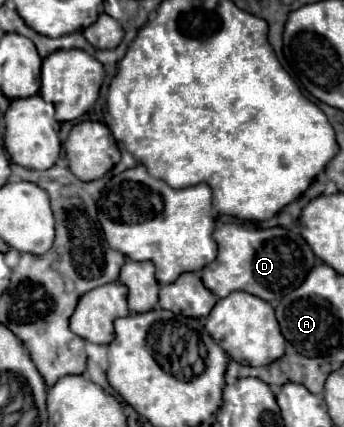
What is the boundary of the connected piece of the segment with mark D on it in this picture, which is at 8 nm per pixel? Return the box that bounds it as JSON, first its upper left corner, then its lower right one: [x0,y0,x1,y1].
[202,224,314,302]

